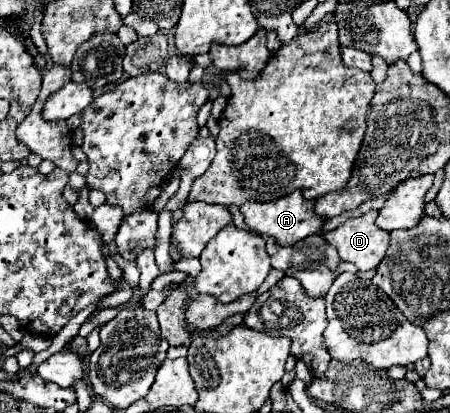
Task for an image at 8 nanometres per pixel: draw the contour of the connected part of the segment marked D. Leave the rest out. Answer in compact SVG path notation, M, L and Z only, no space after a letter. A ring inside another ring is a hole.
M376 210L358 218L348 218L334 230L324 232L324 240L332 244L344 262L356 264L358 270L372 270L380 264L388 248L388 232L374 224Z

